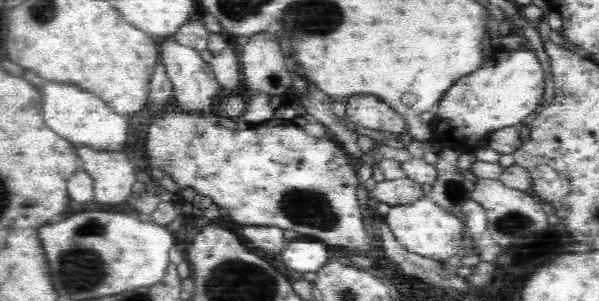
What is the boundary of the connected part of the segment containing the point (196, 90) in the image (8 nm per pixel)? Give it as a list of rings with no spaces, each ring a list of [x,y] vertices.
[[[176,32],[165,34],[158,40],[159,55],[167,68],[167,76],[173,81],[173,99],[177,100],[179,111],[207,111],[213,98],[219,93],[220,86],[215,79],[213,68],[201,57],[201,50],[181,44]]]

